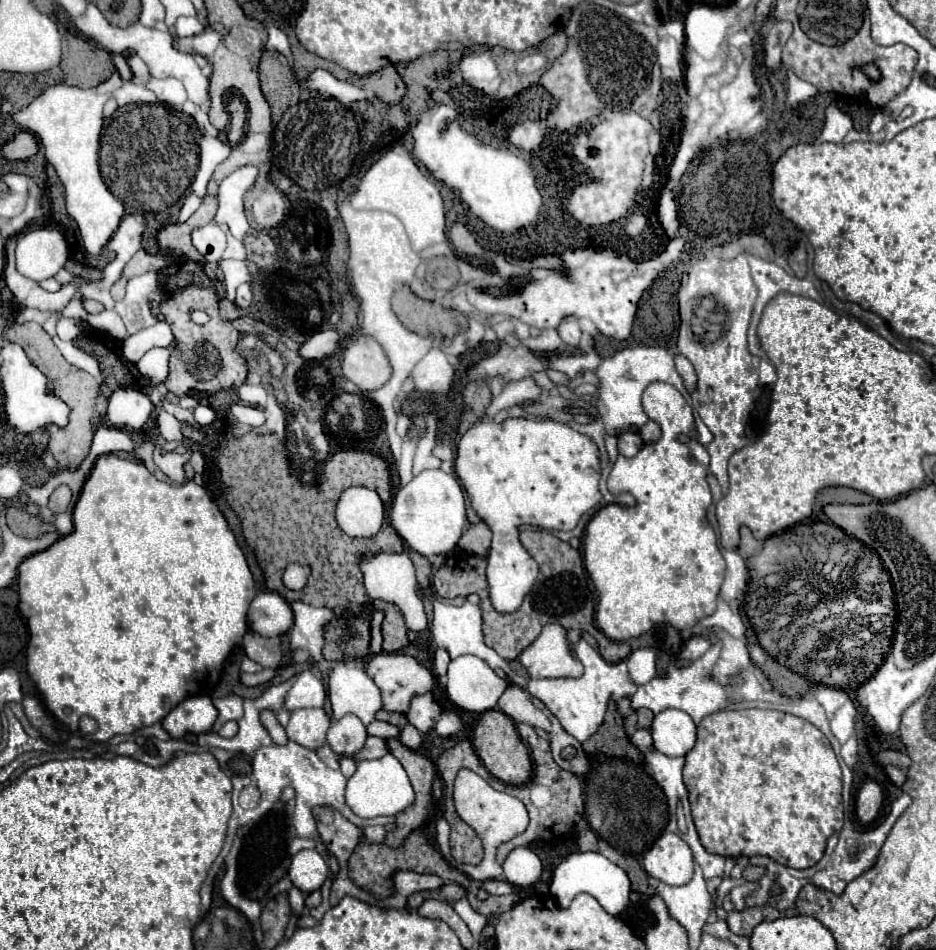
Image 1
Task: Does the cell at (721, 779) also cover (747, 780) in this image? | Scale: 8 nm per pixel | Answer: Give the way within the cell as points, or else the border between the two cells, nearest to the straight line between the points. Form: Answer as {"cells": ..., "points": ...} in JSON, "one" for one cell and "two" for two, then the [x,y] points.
{"cells":"one","points":[[734,783]]}

